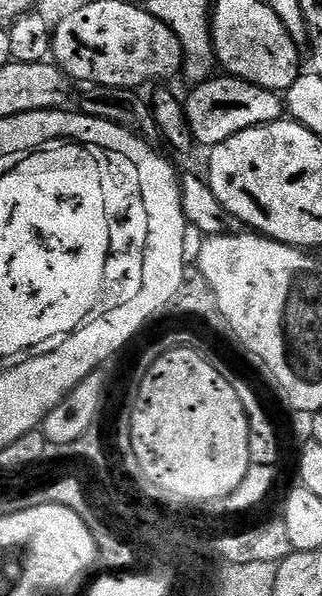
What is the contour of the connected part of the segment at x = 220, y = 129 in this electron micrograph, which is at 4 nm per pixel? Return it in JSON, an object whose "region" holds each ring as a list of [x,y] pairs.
{"region":[[[220,76],[200,82],[194,88],[197,90],[183,101],[185,119],[198,146],[212,147],[231,139],[231,135],[239,131],[247,131],[282,120],[283,101],[274,90],[252,85],[249,81],[241,80],[240,77]]]}

